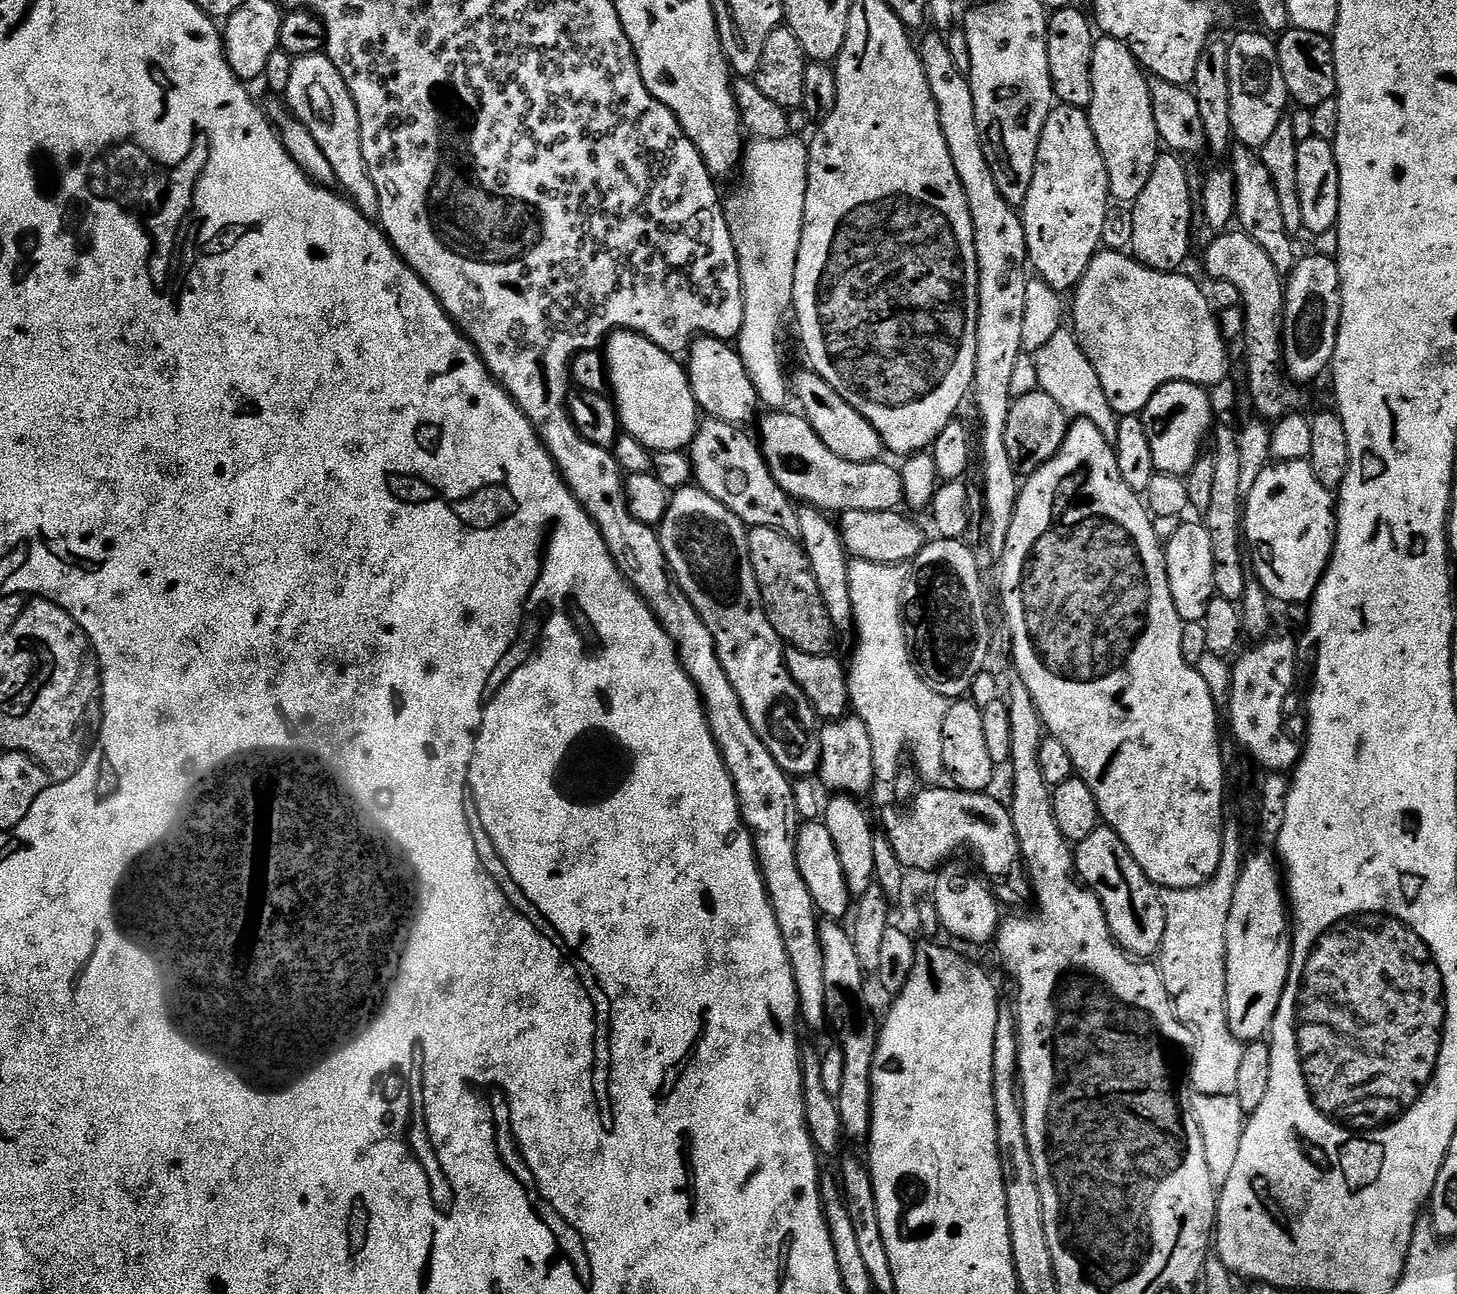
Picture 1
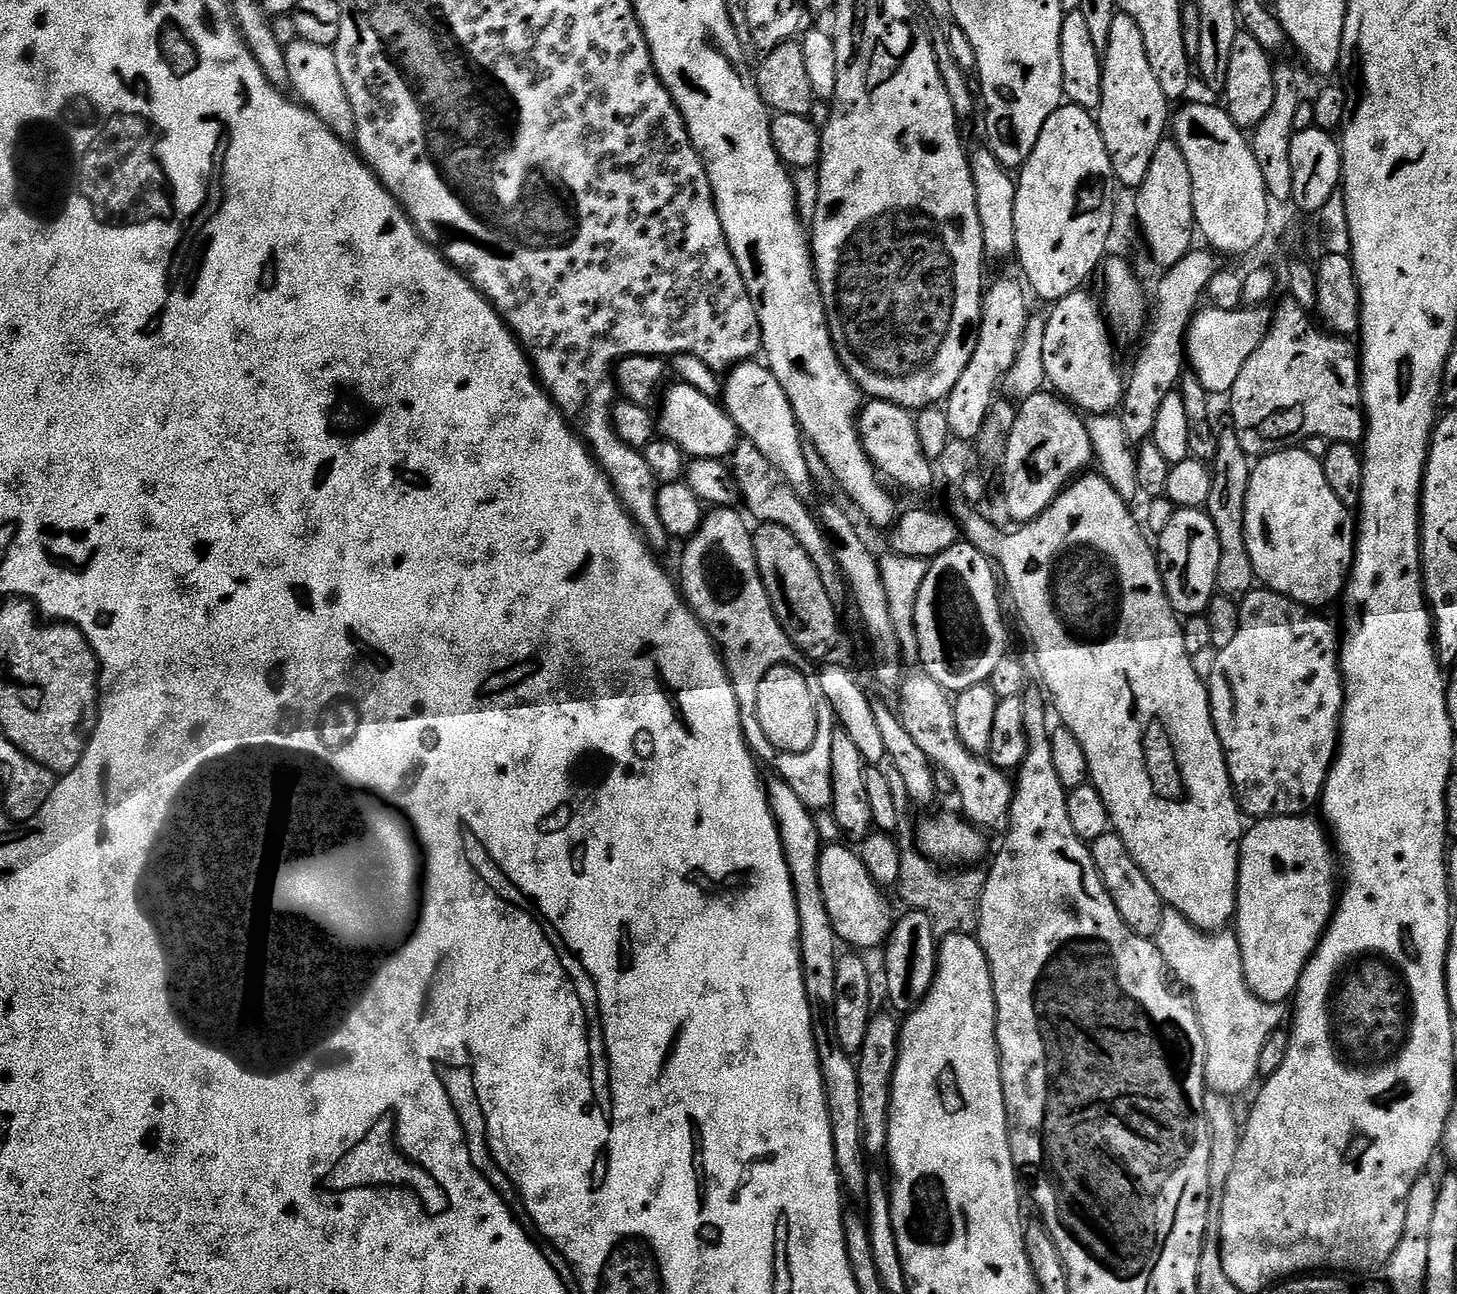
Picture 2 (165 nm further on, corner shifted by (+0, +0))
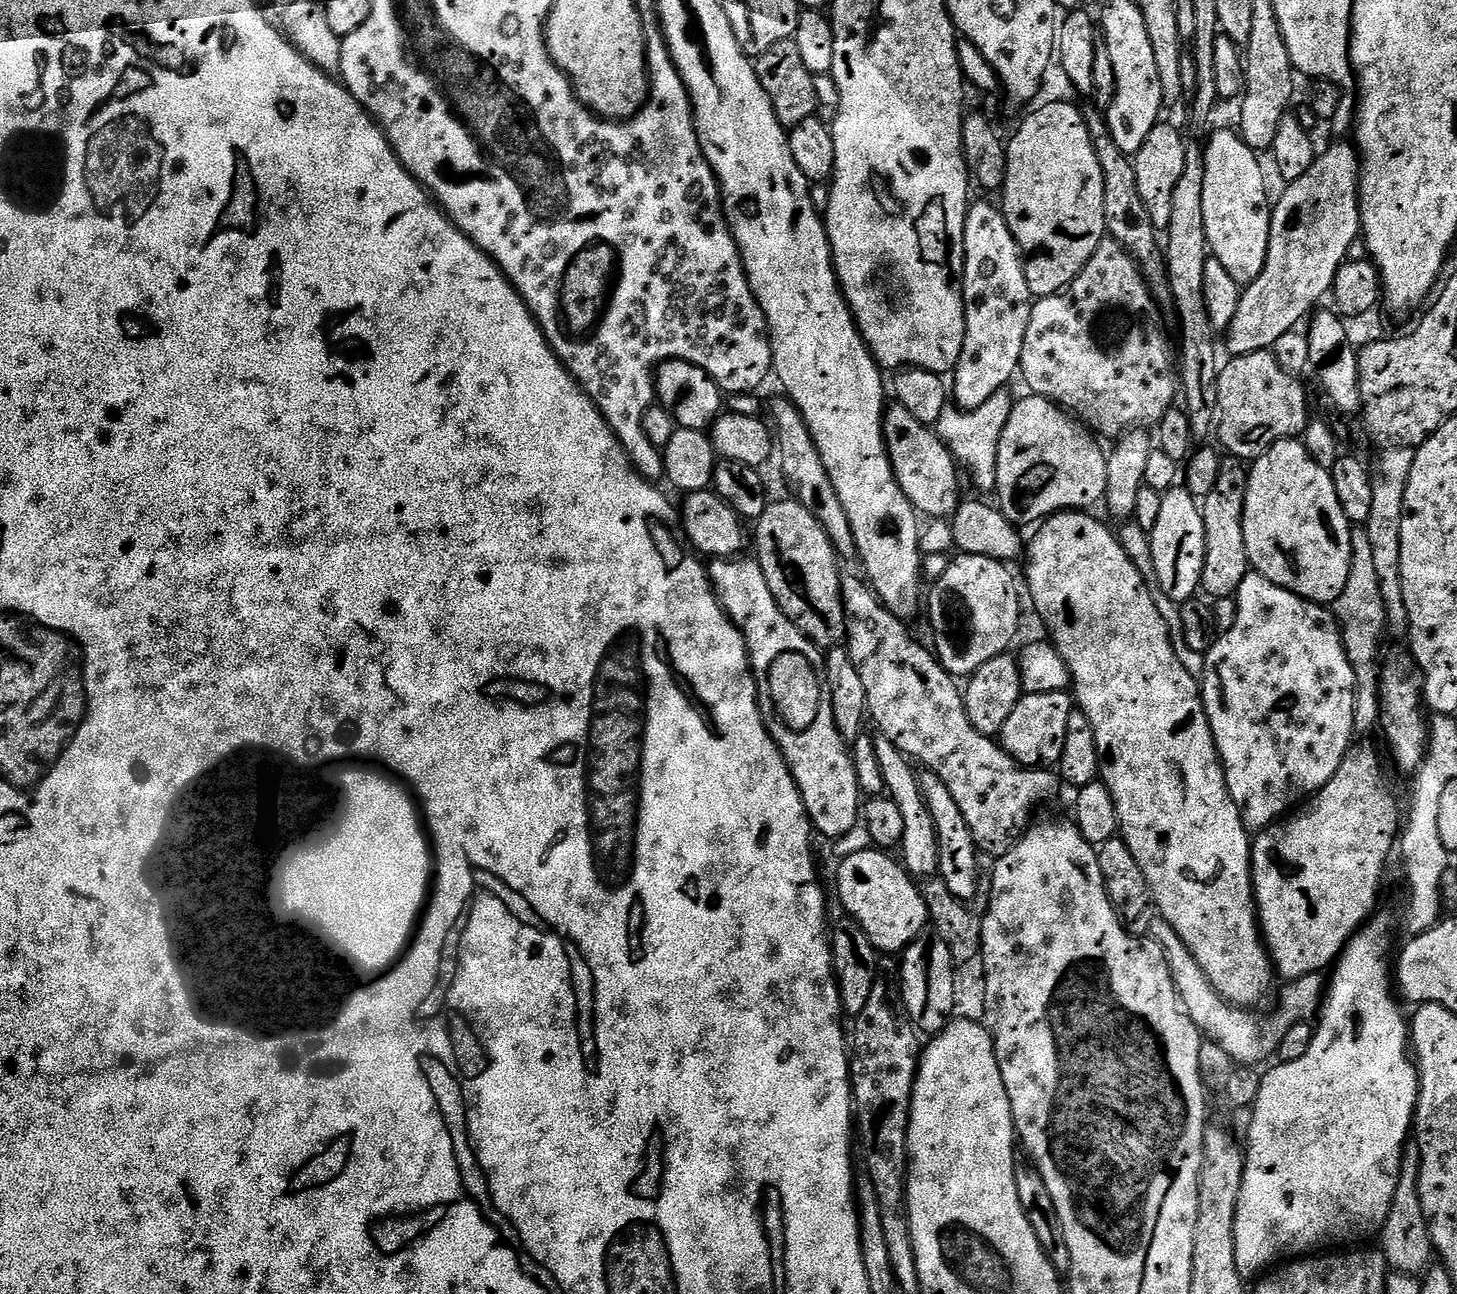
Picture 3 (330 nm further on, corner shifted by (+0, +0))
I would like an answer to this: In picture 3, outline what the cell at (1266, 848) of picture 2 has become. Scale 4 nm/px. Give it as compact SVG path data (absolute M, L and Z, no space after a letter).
M1359 744L1348 749L1334 778L1303 805L1304 812L1269 824L1251 841L1252 892L1256 896L1258 927L1272 967L1284 975L1285 981L1331 969L1349 940L1368 923L1377 911L1376 899L1388 855L1393 855L1402 832L1402 804L1400 808L1392 793L1380 752L1372 744Z

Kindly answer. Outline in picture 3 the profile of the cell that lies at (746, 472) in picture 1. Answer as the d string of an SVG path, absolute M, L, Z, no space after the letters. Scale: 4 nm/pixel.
M848 574L841 575L840 597L844 607L846 647L854 666L858 666L862 686L866 686L871 723L873 720L880 727L879 735L885 736L899 752L903 752L917 765L924 764L920 766L942 778L942 783L950 789L958 810L962 810L966 826L970 826L977 849L985 857L999 858L1006 855L1020 837L1029 831L1036 803L1044 804L1047 800L1054 799L1056 791L1062 788L1059 775L1047 768L1020 767L993 737L974 730L966 714L961 685L956 685L959 684L957 677L949 674L929 649L927 652L918 641L912 640L904 625L907 623L880 601L867 579L855 580Z

